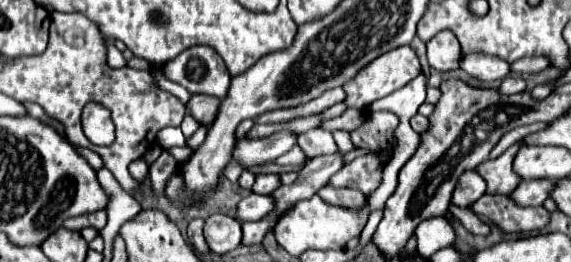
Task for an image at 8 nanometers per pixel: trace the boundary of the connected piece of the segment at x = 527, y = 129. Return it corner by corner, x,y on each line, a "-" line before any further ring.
525,125
525,127
519,127
519,129
513,129
511,133
505,133
503,137
501,137
501,141
495,145
495,149
491,151
491,159
495,159
495,157
499,157
505,149
509,149
513,143
517,143
521,137
525,137
525,135
529,135
529,133
533,133
533,131
541,131
541,129
547,129
549,125

